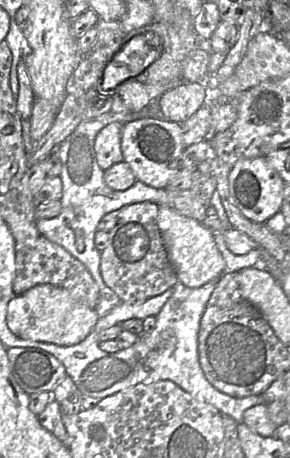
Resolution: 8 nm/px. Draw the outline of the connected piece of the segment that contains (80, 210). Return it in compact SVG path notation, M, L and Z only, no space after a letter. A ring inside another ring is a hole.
M158 99L150 103L147 109L137 113L123 114L109 111L93 120L82 120L70 136L56 149L57 155L62 164L60 178L63 185L63 194L60 199L62 206L61 213L51 219L41 219L37 221L37 229L40 234L50 241L60 245L67 250L73 257L78 259L89 271L92 278L99 288L99 300L95 307L96 314L99 317L107 315L115 306L123 303L120 298L104 283L100 272L101 252L96 249L94 244L95 233L100 220L110 212L118 212L127 205L152 202L160 205L166 205L165 189L155 189L136 181L129 189L125 191L116 191L108 187L104 181L104 171L97 163L94 149L95 138L98 132L113 122L125 124L136 119L152 117L163 119L160 114ZM82 230L84 233L84 250L79 251L76 247L75 231Z

